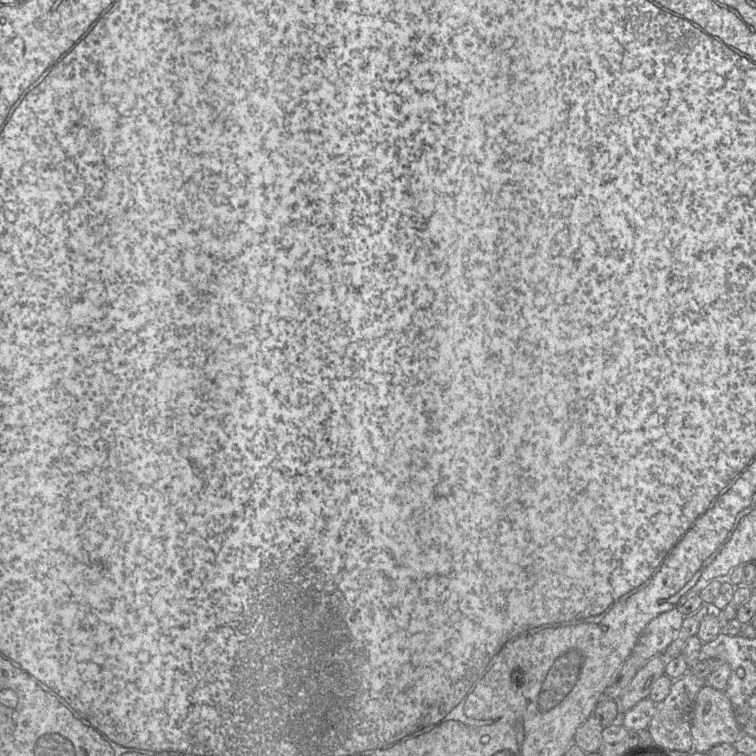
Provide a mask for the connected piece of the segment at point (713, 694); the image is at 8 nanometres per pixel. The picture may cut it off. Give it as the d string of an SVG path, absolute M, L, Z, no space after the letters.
M704 685L696 696L691 721L693 751L708 753L719 744L734 744L743 732L725 691Z

